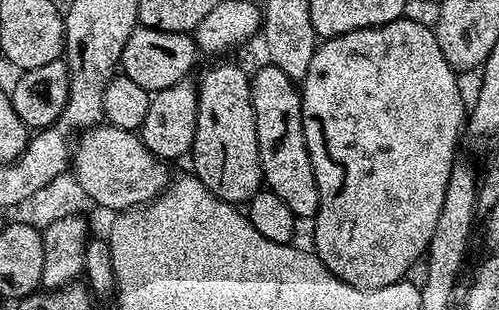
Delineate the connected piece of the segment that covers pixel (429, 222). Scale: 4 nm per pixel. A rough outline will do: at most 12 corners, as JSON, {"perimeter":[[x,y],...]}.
{"perimeter":[[435,30],[325,39],[299,88],[314,253],[425,258],[466,123]]}

